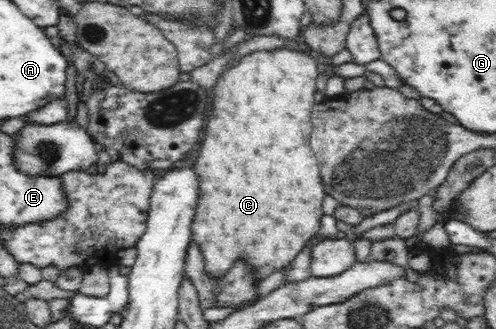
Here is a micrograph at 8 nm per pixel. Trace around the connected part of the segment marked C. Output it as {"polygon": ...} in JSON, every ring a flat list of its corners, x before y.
{"polygon":[[268,51,253,52,253,55,246,55,241,59,237,65,229,68,225,75,219,76,219,83,212,87,212,101,213,113,207,119,207,127,205,127,205,137,199,155,195,159,195,170,197,170,198,181,198,201,196,205,196,213,192,221,192,241,197,245,197,248,203,255,205,276,213,281,221,281,225,277,225,273,230,273,233,265,239,261,247,262,252,265,252,269,257,271,257,281,267,280,271,275,286,268,293,262,296,256,306,246,314,236,320,233,320,222,323,217,323,199,326,197,319,179,319,163,309,147,309,135,311,135,312,117,311,115,313,102,313,92,315,91,315,77,318,73,314,57,307,57,305,52,297,53,297,51]]}

